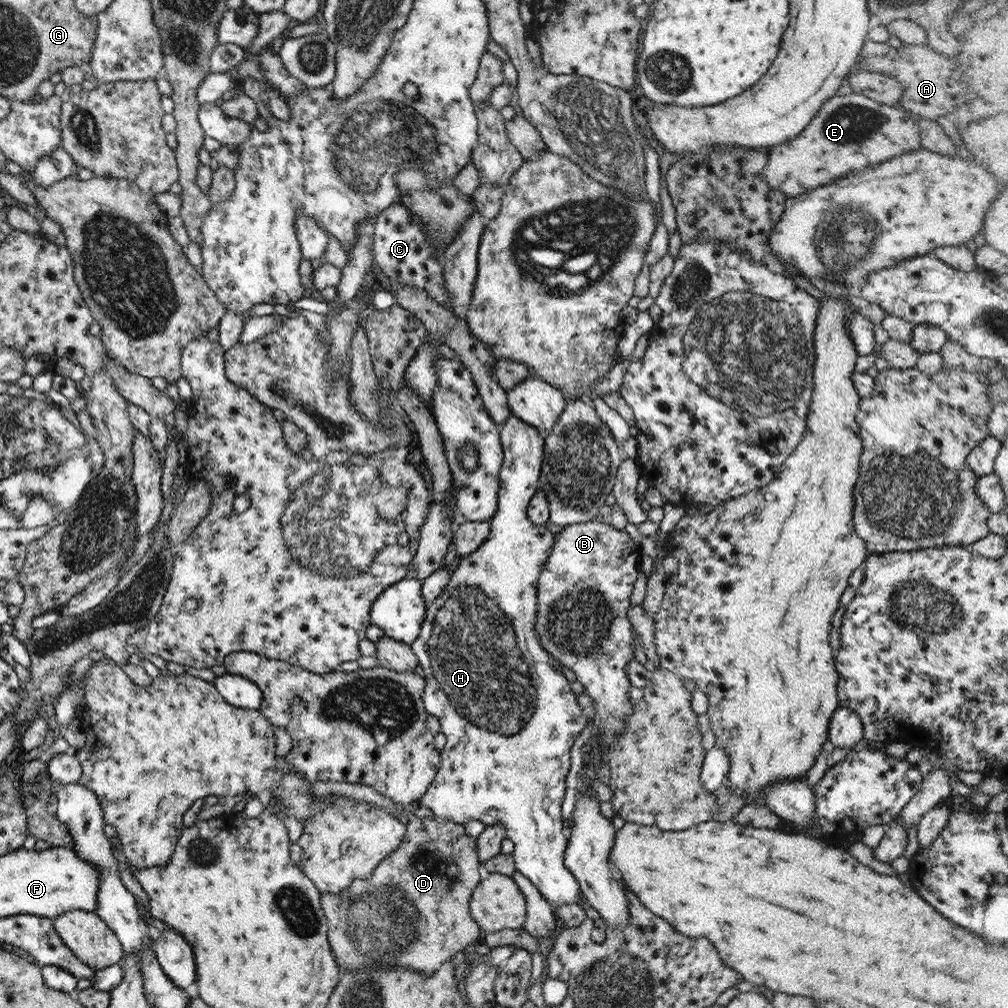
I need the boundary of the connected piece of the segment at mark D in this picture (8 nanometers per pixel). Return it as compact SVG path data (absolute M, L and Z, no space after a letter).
M435 816L407 822L401 844L376 864L367 880L353 880L349 888L337 894L320 893L320 907L326 918L326 937L338 968L359 968L365 958L371 960L371 965L377 965L377 962L381 967L394 964L431 974L465 946L479 941L481 930L473 922L468 909L472 892L483 878L479 866L475 841L465 835L463 825Z

